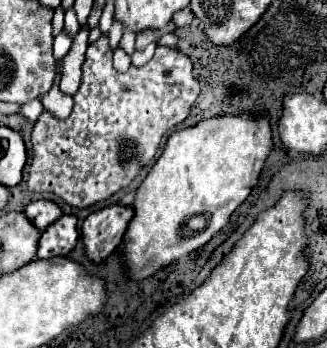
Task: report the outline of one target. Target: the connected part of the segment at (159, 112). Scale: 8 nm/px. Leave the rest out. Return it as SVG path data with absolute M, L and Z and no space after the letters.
M98 38L86 52L82 84L74 94L74 110L68 120L56 120L42 112L34 124L28 190L52 192L76 208L110 198L156 156L162 136L186 120L198 90L192 62L180 50L156 46L148 64L118 74L112 66L108 38Z

